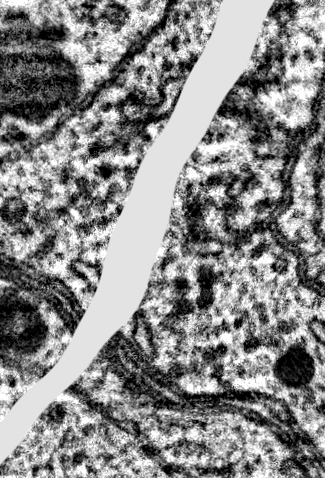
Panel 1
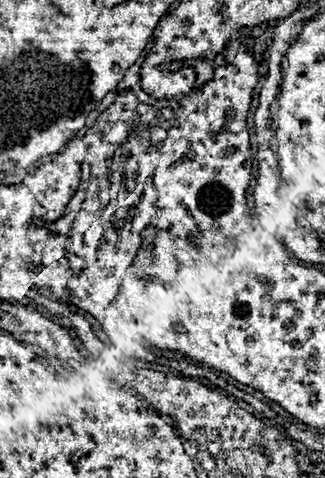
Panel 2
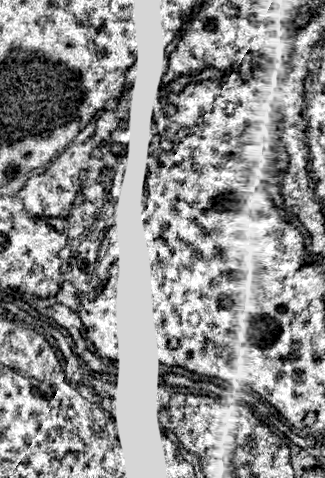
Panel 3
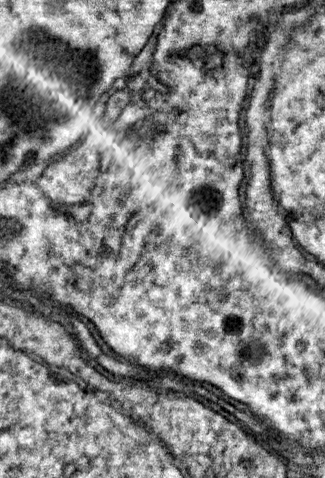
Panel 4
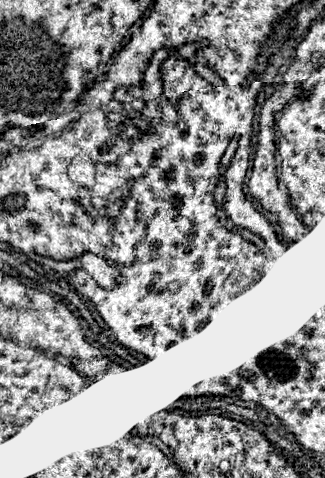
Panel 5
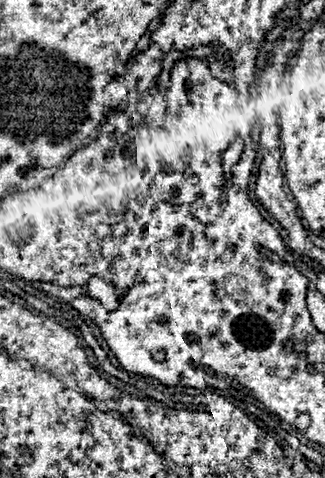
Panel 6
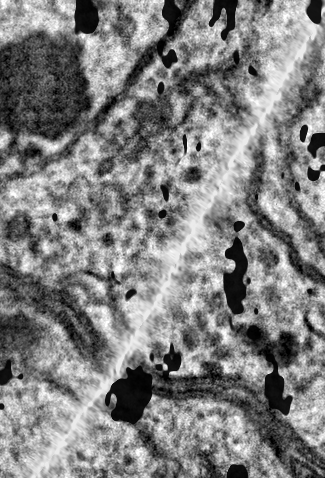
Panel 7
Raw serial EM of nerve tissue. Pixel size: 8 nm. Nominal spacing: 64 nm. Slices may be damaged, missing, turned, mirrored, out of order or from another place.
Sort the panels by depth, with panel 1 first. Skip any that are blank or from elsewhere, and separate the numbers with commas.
1, 7, 5, 6, 3, 4, 2

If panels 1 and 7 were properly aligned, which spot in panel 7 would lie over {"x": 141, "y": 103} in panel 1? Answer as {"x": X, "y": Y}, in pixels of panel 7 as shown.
{"x": 151, "y": 116}

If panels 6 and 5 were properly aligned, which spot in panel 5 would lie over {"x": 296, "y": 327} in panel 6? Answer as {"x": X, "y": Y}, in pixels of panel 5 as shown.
{"x": 321, "y": 362}

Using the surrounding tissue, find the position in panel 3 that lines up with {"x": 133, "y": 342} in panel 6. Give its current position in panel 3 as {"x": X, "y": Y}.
{"x": 109, "y": 330}

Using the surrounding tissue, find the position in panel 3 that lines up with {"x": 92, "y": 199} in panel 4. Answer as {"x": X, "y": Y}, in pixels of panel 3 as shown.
{"x": 72, "y": 213}

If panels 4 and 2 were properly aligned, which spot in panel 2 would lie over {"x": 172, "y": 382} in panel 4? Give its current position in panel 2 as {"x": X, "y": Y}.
{"x": 180, "y": 367}

